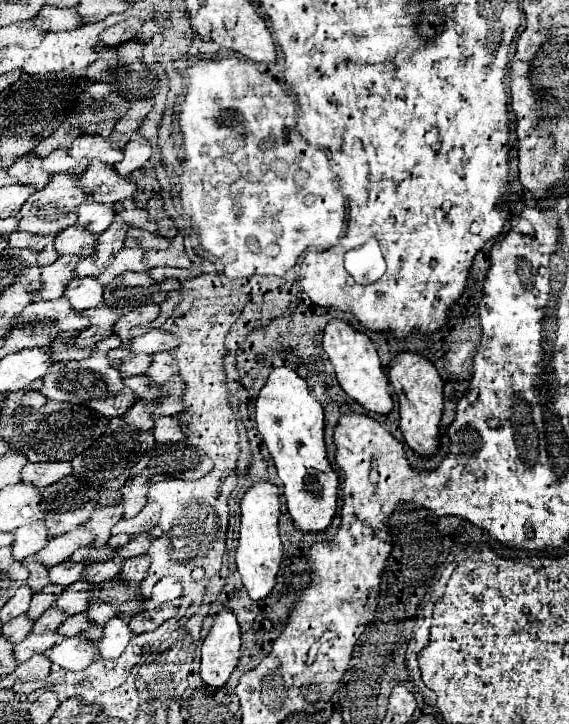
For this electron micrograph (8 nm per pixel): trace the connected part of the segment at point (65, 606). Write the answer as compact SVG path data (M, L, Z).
M78 580L70 584L58 598L58 608L62 608L70 616L86 612L90 606L90 590L92 590L92 584L86 580Z

